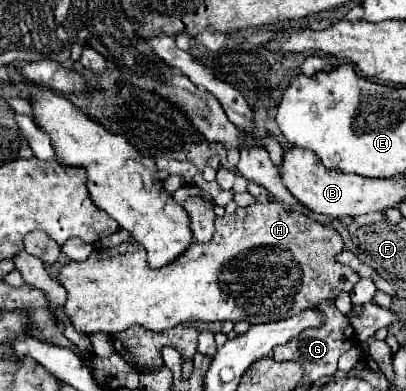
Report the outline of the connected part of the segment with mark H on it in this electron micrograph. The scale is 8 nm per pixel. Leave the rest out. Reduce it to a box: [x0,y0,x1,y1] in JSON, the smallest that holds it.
[56,201,360,335]

